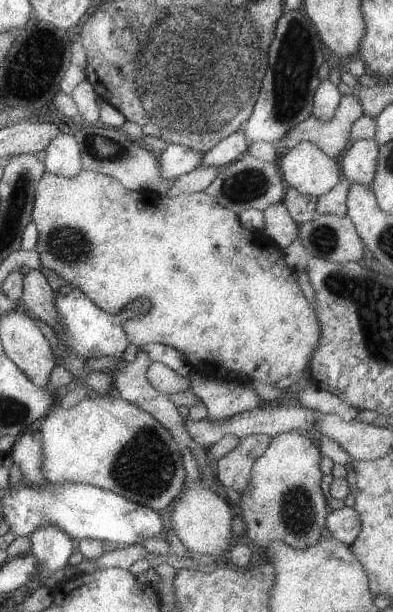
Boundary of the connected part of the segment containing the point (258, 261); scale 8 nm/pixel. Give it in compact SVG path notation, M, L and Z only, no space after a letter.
M88 170L74 173L72 177L58 177L44 171L40 179L34 183L34 202L31 210L30 222L34 223L38 235L38 242L33 248L42 267L53 271L60 279L64 279L70 286L76 287L95 307L106 314L118 315L126 305L136 299L147 299L150 308L144 315L138 315L121 321L122 331L130 344L144 346L149 343L163 344L174 347L185 356L188 364L194 367L202 361L210 363L214 371L222 373L236 373L238 377L246 377L246 381L260 381L260 384L273 385L282 377L300 377L310 360L312 351L318 342L318 323L312 313L312 307L306 297L302 295L300 287L296 284L294 272L282 261L280 249L273 246L270 240L261 235L248 231L238 223L236 213L228 211L216 203L214 197L206 193L180 194L167 198L152 197L150 194L133 190L126 190L116 179Z

